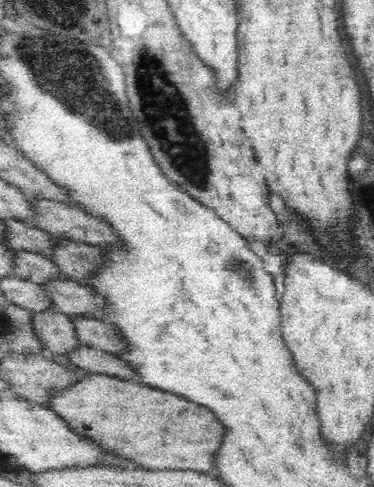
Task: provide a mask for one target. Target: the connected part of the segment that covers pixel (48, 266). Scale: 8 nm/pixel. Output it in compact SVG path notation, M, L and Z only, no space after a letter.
M38 251L13 252L12 274L39 285L58 277L56 265L47 254Z

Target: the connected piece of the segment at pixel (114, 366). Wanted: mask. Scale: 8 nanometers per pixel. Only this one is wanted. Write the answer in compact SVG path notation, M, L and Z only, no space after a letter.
M77 341L76 348L72 348L66 353L68 353L71 364L83 368L88 373L109 374L110 376L132 380L132 382L140 382L136 378L136 374L128 368L128 365L124 366L124 362L118 361L116 355L108 351L79 344L79 341Z

